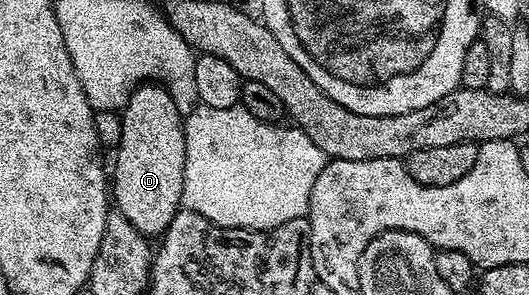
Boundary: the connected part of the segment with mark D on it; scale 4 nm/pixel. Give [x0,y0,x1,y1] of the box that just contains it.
[111,83,187,239]

